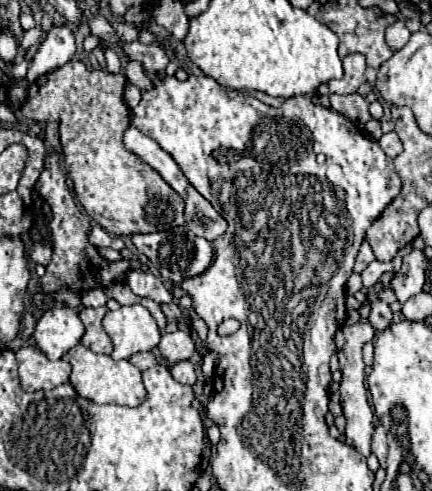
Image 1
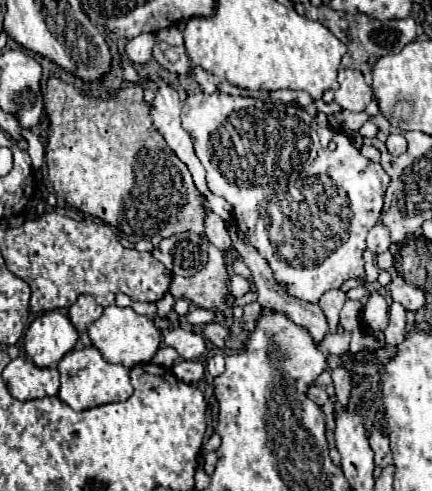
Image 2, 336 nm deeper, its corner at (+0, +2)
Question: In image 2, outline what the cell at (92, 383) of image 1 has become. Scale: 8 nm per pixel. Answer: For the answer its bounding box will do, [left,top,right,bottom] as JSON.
[58,347,132,411]

